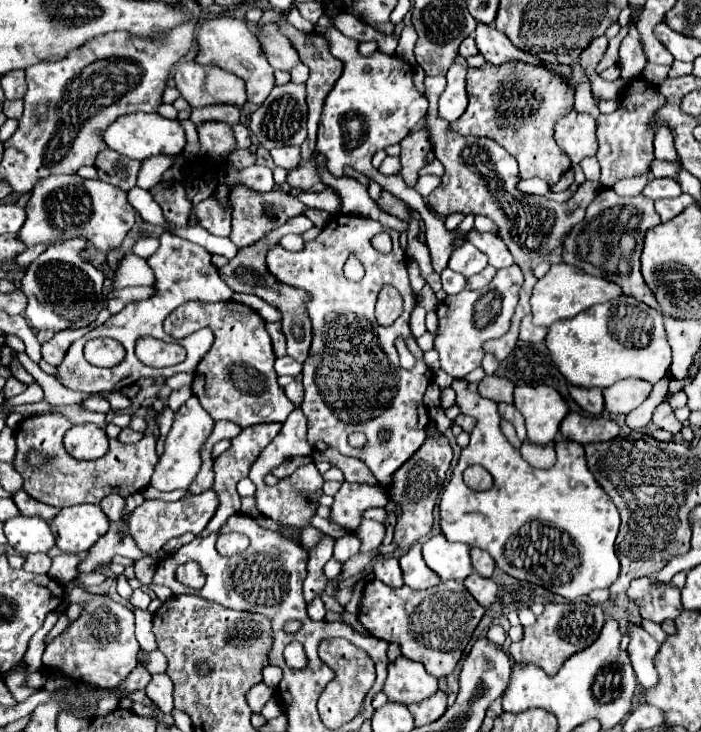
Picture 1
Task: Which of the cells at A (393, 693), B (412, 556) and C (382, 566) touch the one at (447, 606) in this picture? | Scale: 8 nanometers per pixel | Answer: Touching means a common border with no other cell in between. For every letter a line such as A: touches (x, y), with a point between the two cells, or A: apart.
A: touches (419, 662)
B: touches (422, 589)
C: touches (387, 584)

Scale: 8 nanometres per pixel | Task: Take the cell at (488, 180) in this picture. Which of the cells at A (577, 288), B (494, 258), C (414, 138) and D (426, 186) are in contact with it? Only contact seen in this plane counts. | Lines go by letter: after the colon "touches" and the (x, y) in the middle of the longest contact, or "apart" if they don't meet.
A: touches (530, 295)
B: touches (507, 247)
C: touches (427, 138)
D: touches (435, 189)

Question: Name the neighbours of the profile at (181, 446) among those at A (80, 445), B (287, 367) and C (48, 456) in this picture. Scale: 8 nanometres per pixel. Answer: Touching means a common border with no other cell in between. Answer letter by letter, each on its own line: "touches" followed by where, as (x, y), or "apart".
A: apart
B: apart
C: touches (153, 470)

